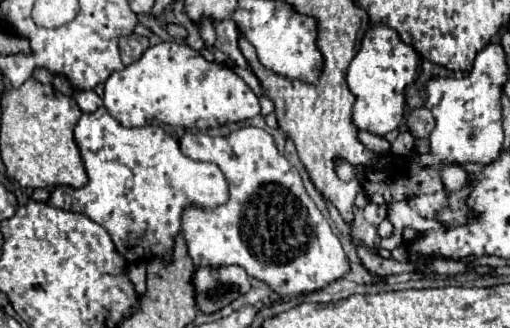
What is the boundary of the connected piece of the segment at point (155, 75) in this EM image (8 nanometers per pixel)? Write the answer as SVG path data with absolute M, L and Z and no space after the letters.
M160 42L150 46L140 60L132 62L120 72L114 72L106 80L104 88L104 106L106 110L122 124L122 126L146 126L154 118L170 124L170 126L184 126L184 128L218 128L232 122L242 122L260 114L258 96L248 88L248 84L230 68L224 68L216 62L204 60L194 48L188 44L176 42Z

